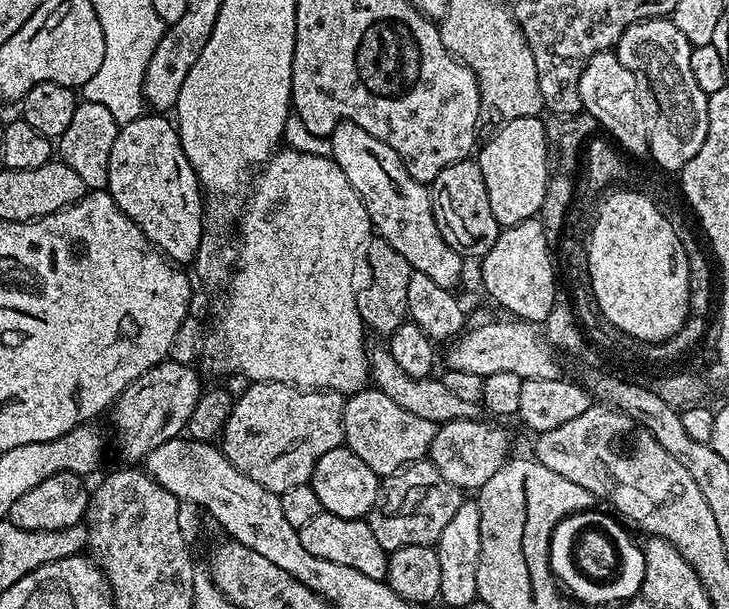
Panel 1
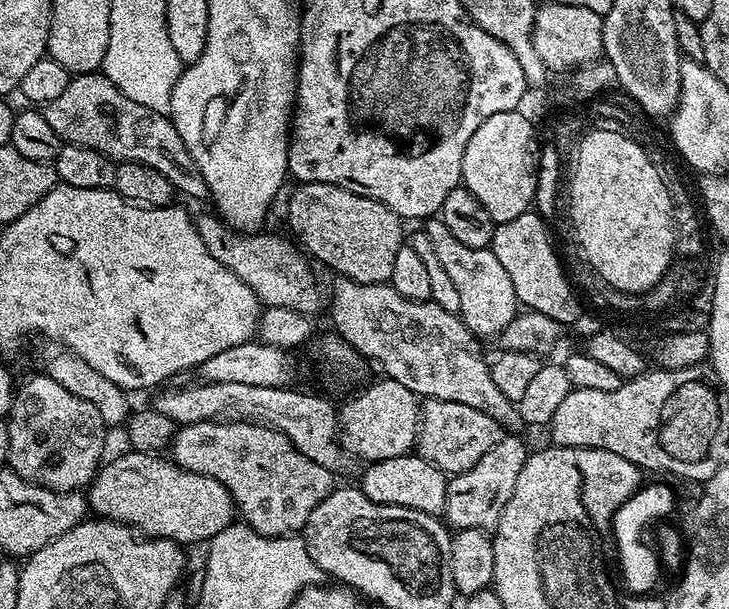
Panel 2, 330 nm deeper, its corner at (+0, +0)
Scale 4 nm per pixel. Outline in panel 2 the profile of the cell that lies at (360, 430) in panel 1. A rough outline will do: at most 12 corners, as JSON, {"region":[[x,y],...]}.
{"region":[[424,400],[415,451],[438,471],[470,470],[500,441],[490,414]]}

